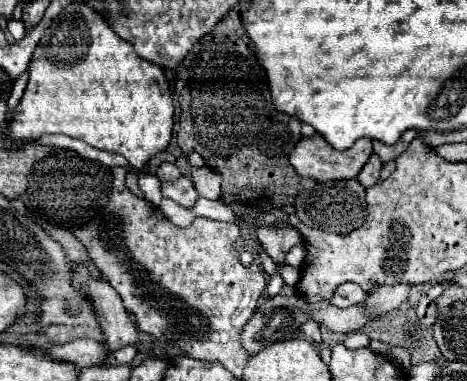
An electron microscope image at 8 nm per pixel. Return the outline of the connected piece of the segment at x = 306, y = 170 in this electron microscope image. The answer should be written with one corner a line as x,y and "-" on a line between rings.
315,133
313,137
303,137
297,147
291,151
289,161
295,167
295,171
303,177
313,177
317,181
331,181
331,179
353,179
359,175
363,165
373,153
373,141
371,139
359,139
351,149
347,151
337,151
327,145
327,141

